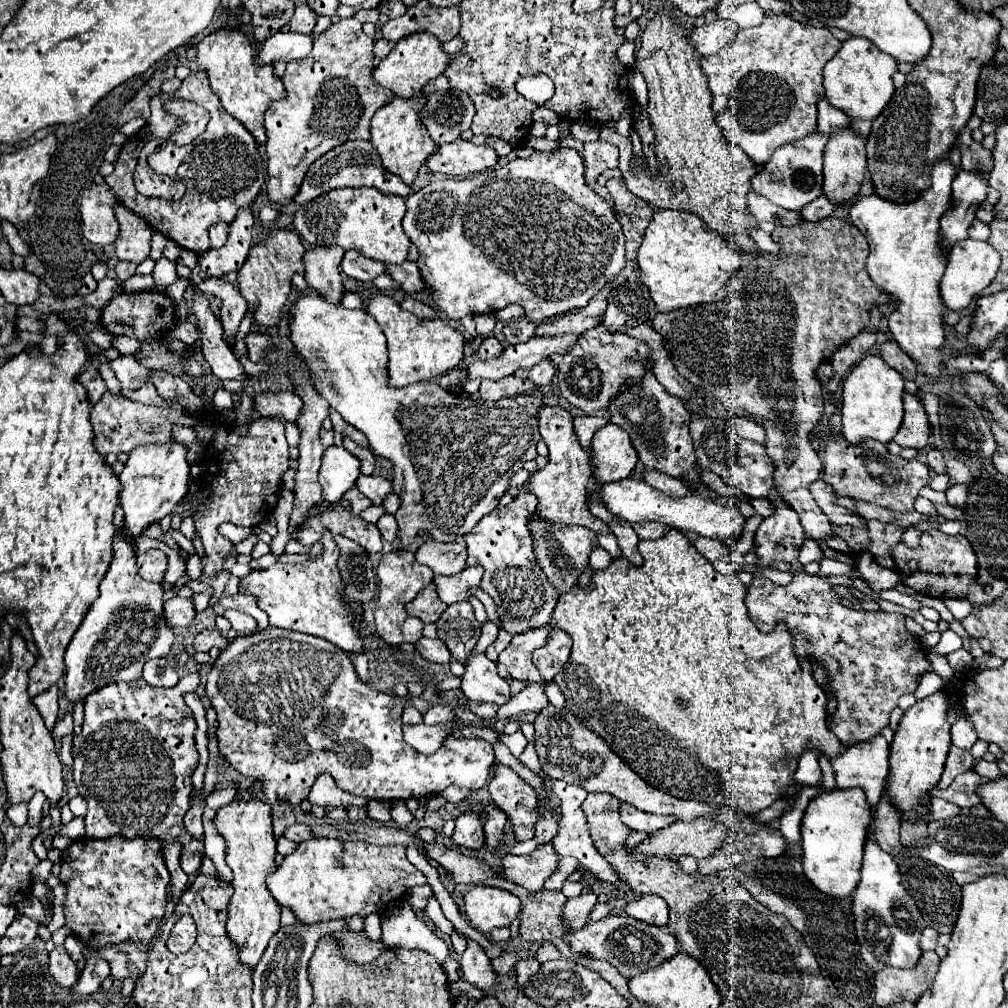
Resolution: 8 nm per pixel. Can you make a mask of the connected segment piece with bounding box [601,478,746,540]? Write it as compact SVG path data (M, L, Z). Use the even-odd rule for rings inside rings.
M625 478L625 480L613 482L613 484L605 484L601 488L601 500L605 502L605 506L615 516L619 516L627 522L655 520L655 522L667 524L671 528L697 532L699 536L707 536L707 538L713 538L713 540L727 540L731 536L740 538L746 522L746 518L743 518L739 510L727 508L727 506L717 504L717 502L707 502L707 500L695 496L695 494L687 494L683 498L673 498L673 496L667 496L667 494L655 490L647 482L635 482L633 478Z

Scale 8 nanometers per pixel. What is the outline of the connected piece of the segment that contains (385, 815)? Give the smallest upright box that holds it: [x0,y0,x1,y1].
[366,800,391,822]

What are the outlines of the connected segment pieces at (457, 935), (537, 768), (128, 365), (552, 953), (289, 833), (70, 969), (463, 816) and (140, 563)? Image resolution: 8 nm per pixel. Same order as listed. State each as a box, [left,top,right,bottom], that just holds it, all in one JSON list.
[[451,930,469,956],[519,741,541,772],[111,356,159,390],[537,942,561,962],[283,824,313,844],[49,946,79,988],[453,810,485,848],[137,550,167,582]]

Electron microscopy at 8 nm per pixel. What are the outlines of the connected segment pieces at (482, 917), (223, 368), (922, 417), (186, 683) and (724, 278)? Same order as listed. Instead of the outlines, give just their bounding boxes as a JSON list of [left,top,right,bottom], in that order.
[[463,886,519,934],[191,288,245,380],[895,394,931,450],[73,672,201,846],[637,210,741,312]]

